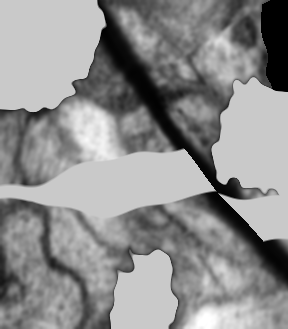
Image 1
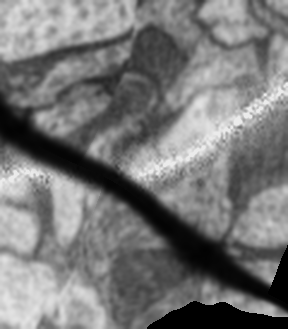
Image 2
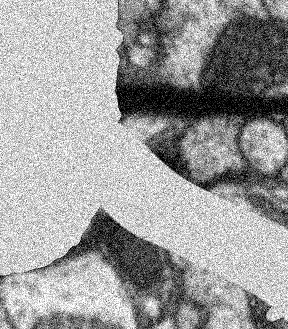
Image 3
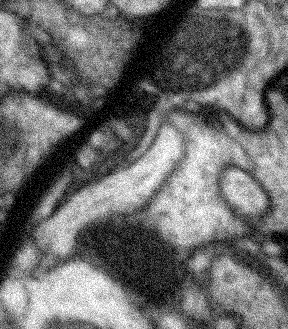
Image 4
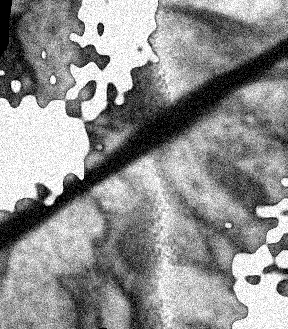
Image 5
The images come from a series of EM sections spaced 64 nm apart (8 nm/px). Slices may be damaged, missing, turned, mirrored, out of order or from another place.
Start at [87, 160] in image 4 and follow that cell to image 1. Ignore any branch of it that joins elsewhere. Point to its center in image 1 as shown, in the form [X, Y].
[150, 146]

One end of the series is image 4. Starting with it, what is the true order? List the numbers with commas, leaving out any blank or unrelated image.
4, 3, 5, 1, 2

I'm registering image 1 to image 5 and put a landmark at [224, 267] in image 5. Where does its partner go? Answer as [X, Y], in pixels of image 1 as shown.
[229, 294]

